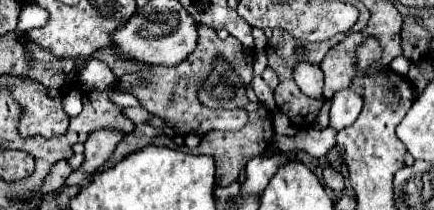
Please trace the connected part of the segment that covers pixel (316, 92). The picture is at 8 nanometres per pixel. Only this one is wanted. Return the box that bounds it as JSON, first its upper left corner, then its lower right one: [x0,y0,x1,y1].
[296,63,324,99]

